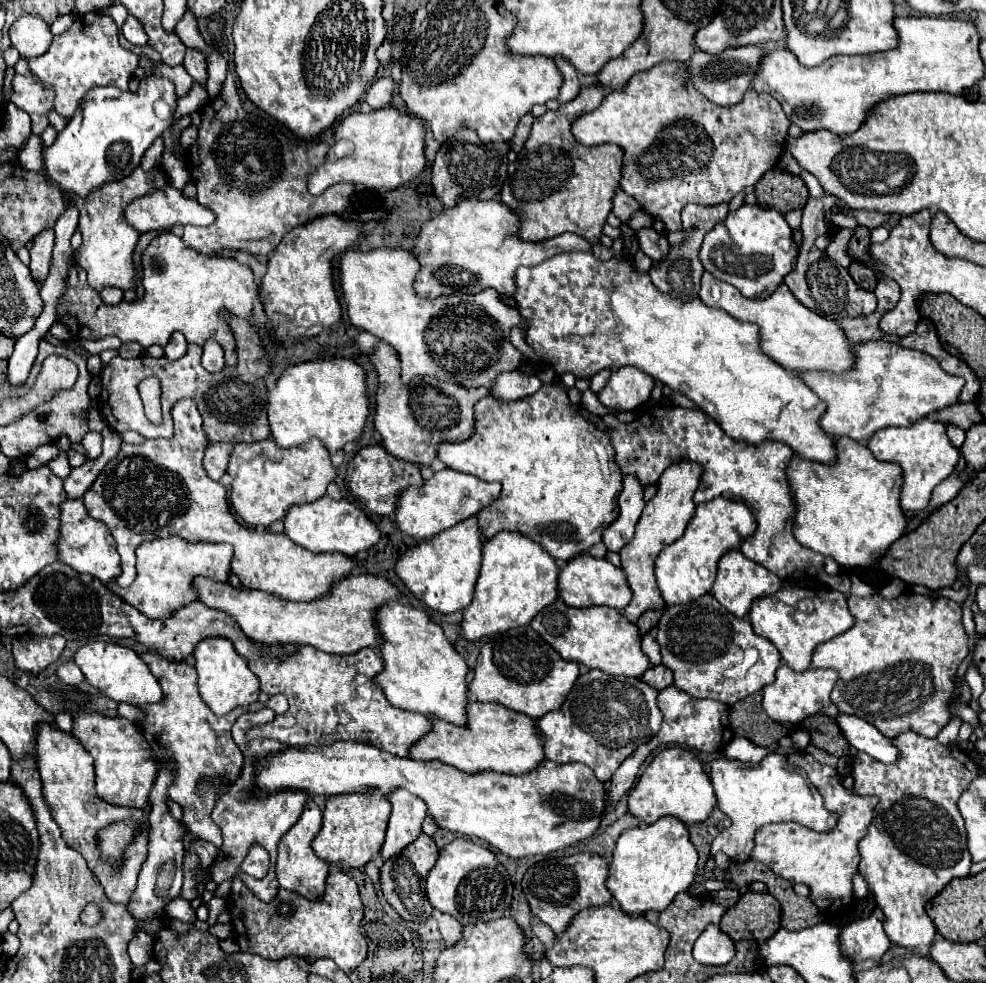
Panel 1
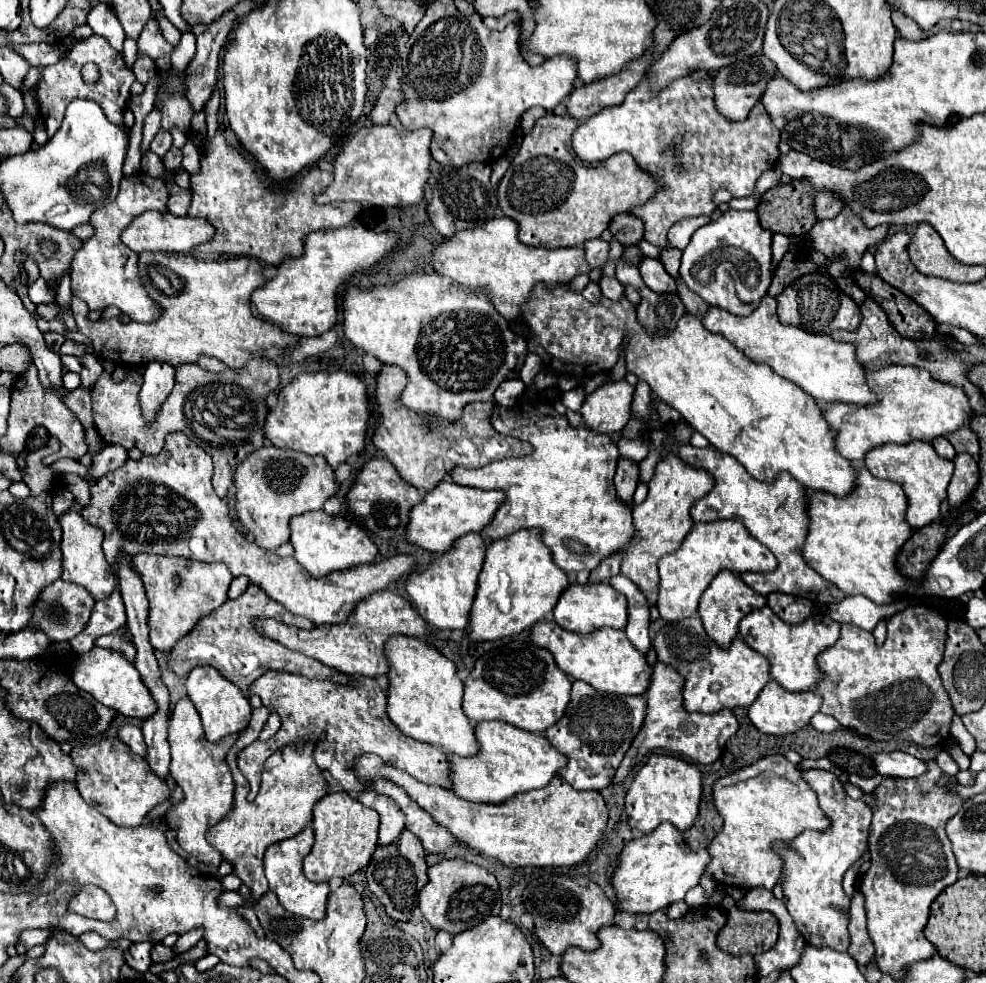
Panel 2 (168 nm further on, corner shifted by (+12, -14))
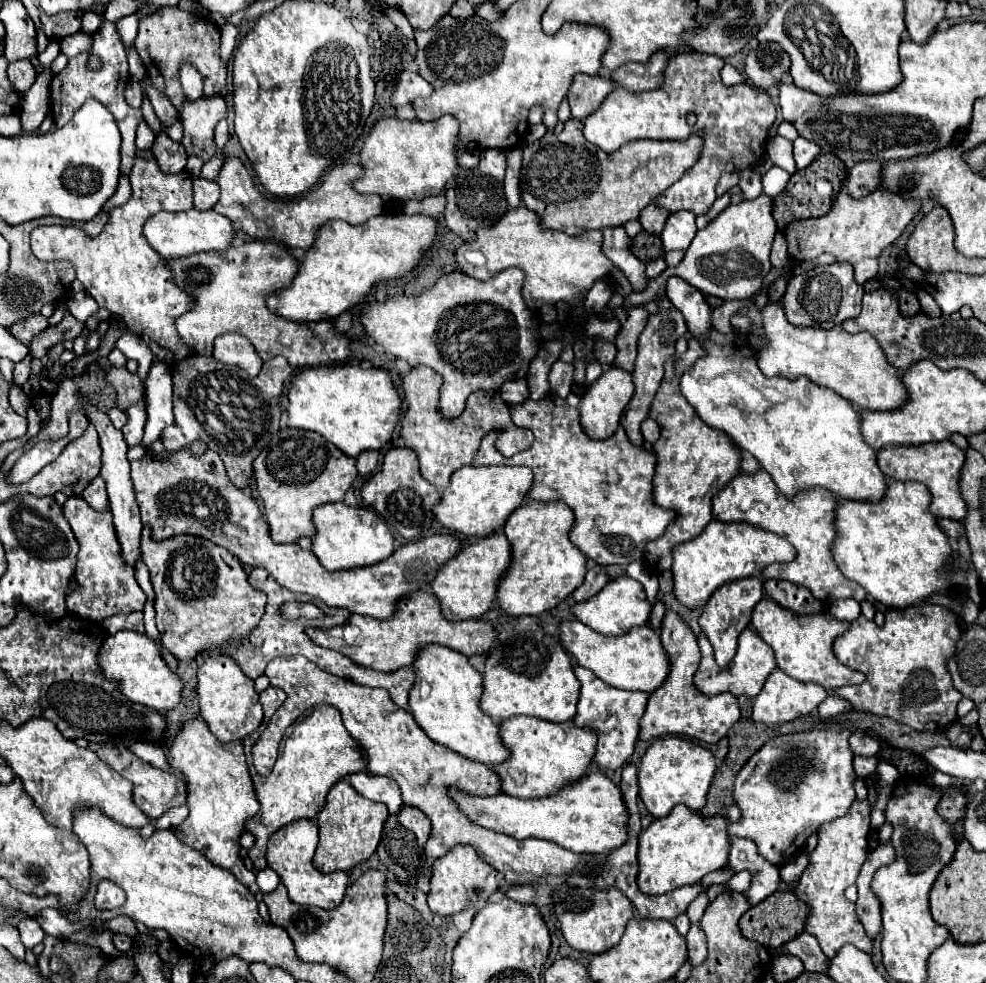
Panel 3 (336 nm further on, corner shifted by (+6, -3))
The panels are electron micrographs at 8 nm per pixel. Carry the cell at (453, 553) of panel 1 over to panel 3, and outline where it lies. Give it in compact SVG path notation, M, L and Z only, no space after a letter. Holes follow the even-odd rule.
M496 531L460 549L450 561L446 561L438 569L436 579L430 583L434 595L440 601L442 615L448 621L478 619L480 615L484 615L496 597L496 585L500 581L500 575L506 571L508 563L510 563L510 543L502 531Z

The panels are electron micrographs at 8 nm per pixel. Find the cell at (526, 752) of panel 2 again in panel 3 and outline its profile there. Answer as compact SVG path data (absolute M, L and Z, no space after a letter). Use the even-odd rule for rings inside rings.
M514 717L500 723L500 737L510 757L498 765L490 765L494 775L500 777L500 789L504 795L534 799L556 793L558 787L570 783L570 779L582 777L590 767L596 751L596 735L590 729L580 729L566 723L546 723L530 717Z

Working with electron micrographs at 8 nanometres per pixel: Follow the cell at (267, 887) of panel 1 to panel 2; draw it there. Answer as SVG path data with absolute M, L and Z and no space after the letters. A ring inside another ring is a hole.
M266 706L253 710L248 730L244 730L244 734L240 734L236 744L230 748L226 760L228 760L228 766L230 766L234 782L236 782L234 808L222 822L212 826L206 834L208 842L222 852L222 858L226 858L234 864L234 874L238 874L240 880L250 888L254 900L264 896L268 890L268 880L264 876L264 864L262 864L266 848L274 842L288 840L288 838L296 836L298 832L302 832L306 826L310 826L314 804L320 798L324 798L330 788L322 770L314 762L314 756L312 756L314 740L312 740L312 736L308 736L304 740L296 740L296 742L276 750L270 756L270 760L266 760L260 792L256 794L256 798L250 800L250 786L248 786L248 780L242 776L240 768L236 766L236 758L242 748L246 748L248 744L252 744L258 738L258 734L264 728L271 713L272 710Z

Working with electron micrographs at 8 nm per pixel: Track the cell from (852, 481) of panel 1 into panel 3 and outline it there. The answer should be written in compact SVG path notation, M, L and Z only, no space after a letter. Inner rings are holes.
M888 481L880 501L850 501L838 497L836 539L832 557L844 577L862 585L882 605L906 609L936 591L950 587L946 559L952 553L948 537L928 511L930 491L922 483Z

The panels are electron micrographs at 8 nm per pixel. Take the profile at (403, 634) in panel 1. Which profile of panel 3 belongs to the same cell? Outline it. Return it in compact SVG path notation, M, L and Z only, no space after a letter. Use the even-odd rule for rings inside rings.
M430 643L418 651L412 669L416 673L416 679L414 687L408 693L408 705L414 721L432 741L446 745L456 753L484 765L502 763L508 757L506 747L498 735L498 725L478 707L478 697L482 693L482 675L468 663L466 655L444 645Z

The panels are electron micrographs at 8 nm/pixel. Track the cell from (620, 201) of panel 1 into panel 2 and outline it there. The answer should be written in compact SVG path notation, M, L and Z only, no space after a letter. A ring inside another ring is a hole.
M622 214L612 220L610 232L620 240L620 244L632 246L644 238L644 224L634 214Z

